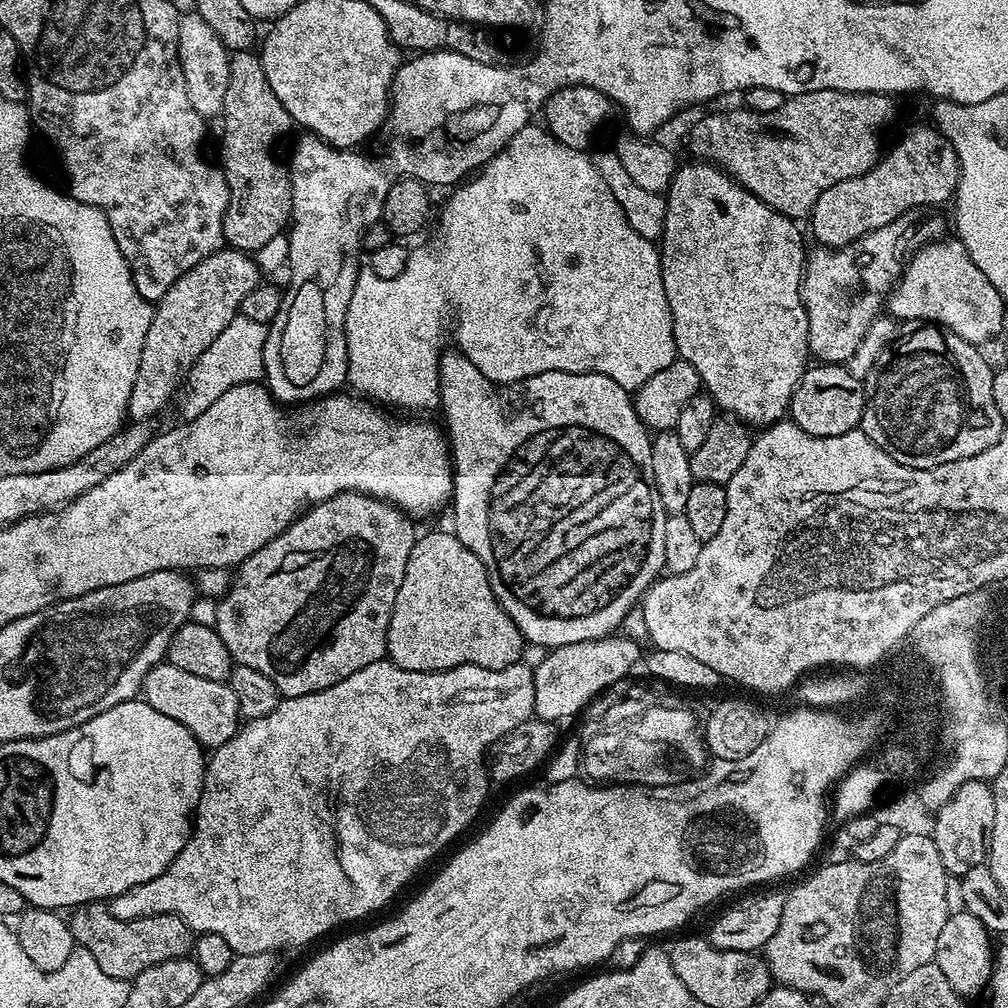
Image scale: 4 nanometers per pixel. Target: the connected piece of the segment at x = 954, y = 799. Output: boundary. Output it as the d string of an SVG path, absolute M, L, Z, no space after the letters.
M972 780L969 784L958 786L956 793L935 813L930 835L934 846L938 846L938 855L942 857L942 866L949 877L959 878L966 870L985 863L988 858L988 843L994 830L994 794L991 783Z

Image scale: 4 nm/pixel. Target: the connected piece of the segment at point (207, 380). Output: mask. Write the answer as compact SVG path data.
M239 314L233 315L226 329L215 338L192 364L191 370L184 383L181 395L181 417L193 420L205 413L207 407L212 406L227 392L238 385L257 383L263 379L264 350L268 327L260 322L251 321L250 318Z

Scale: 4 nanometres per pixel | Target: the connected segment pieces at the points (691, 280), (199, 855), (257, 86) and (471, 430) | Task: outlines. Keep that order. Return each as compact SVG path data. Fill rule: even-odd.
M711 162L704 164L681 163L666 191L666 222L664 234L659 241L660 269L662 270L662 286L666 290L666 302L670 302L670 314L674 326L674 342L679 359L690 362L694 370L698 370L700 383L706 389L707 395L716 401L717 409L731 414L745 425L760 424L767 426L785 419L792 403L792 395L802 378L805 368L810 364L808 350L808 319L806 318L806 306L802 302L800 287L804 277L804 262L806 259L806 247L804 248L804 236L800 233L801 225L783 216L778 210L766 206L750 190L746 190L722 168L716 167Z
M385 658L374 662L370 666L362 666L362 670L354 670L354 674L350 674L350 678L342 678L342 682L338 682L334 686L330 686L321 692L302 694L301 696L290 696L281 699L280 704L276 706L270 714L266 714L266 718L247 721L247 723L236 732L235 736L230 738L224 745L215 748L211 755L207 757L202 794L200 795L199 802L196 803L196 815L192 821L192 833L188 835L186 846L182 846L178 858L174 858L174 862L170 862L168 869L162 874L158 874L158 878L154 878L142 886L134 886L134 890L126 890L126 894L118 894L113 900L107 901L106 907L108 913L114 918L122 918L123 920L137 920L138 918L146 918L147 916L174 914L178 918L182 918L182 922L186 922L186 926L190 926L193 933L209 932L210 934L219 934L219 936L230 945L232 953L238 956L253 956L254 954L262 954L263 952L275 953L277 951L276 948L300 948L303 944L308 944L311 940L316 940L319 936L324 936L327 932L334 931L339 924L348 924L351 920L360 920L363 916L368 916L371 912L378 911L383 904L390 903L391 900L395 898L396 891L398 891L431 856L438 855L439 852L479 814L480 807L483 806L484 799L488 796L488 784L490 785L490 777L486 767L488 749L492 747L494 742L498 742L503 736L510 734L510 730L514 730L519 724L529 720L534 710L535 678L533 676L533 669L523 662L511 664L502 670L490 670L482 666L467 664L466 666L451 668L445 672L415 672L414 670L402 670L397 664Z
M255 51L231 53L228 65L230 82L226 82L219 163L232 191L232 200L224 215L224 238L236 251L255 254L270 238L283 233L292 218L292 177L289 169L276 161L276 143L294 122L282 102L278 102L274 90L270 90L266 70L262 70Z
M458 350L448 351L441 351L440 354L440 405L442 407L442 413L444 412L444 420L448 423L448 428L446 427L446 439L450 445L450 459L454 469L452 474L452 498L450 501L453 524L451 527L454 529L454 535L474 553L478 558L478 562L482 562L482 566L488 575L490 586L496 595L496 601L500 603L502 610L506 610L506 614L510 614L514 626L518 626L518 630L523 634L525 641L529 645L537 644L537 646L532 646L535 646L537 649L542 648L540 650L551 650L561 648L562 646L570 646L574 642L603 640L605 636L613 635L619 629L616 627L623 622L624 615L635 604L637 607L641 603L642 597L647 592L649 586L665 571L662 537L666 531L666 518L669 515L662 506L662 500L658 498L658 486L654 486L654 470L650 466L652 436L650 435L649 429L645 428L644 423L638 418L636 406L629 389L618 386L618 382L614 382L614 378L606 378L597 372L543 372L540 376L531 376L525 380L518 380L514 384L496 384L490 378L486 378L486 374L482 374L478 370L478 366L474 366L474 362L470 362L470 358L466 358Z

